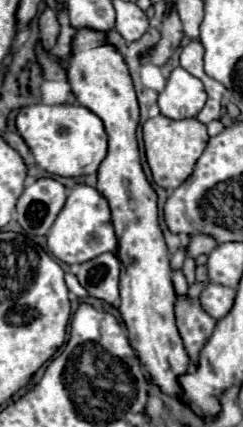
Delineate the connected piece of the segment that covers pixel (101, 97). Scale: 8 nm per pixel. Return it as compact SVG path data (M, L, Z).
M81 28L77 30L75 38L73 38L73 54L69 60L69 68L67 68L67 80L71 84L71 90L77 98L77 102L85 108L89 108L93 114L97 114L107 130L109 136L109 152L107 158L101 162L99 166L99 180L97 180L97 190L107 198L109 208L111 208L111 216L113 216L113 226L115 226L115 234L117 234L117 258L121 260L121 282L119 282L119 290L121 290L121 318L127 326L129 332L129 342L133 346L133 350L137 352L143 368L151 374L153 382L167 394L177 396L179 384L177 384L177 376L187 372L189 366L189 356L183 348L183 342L179 338L177 326L175 326L175 290L171 284L171 268L169 268L169 258L167 258L167 246L159 228L159 212L157 212L157 194L151 188L149 180L145 178L145 172L141 168L141 160L139 160L139 144L137 144L137 124L139 124L139 104L137 104L137 96L135 96L135 88L127 70L127 64L123 60L123 56L119 54L119 50L107 42L107 34L101 30L93 30L93 28Z

